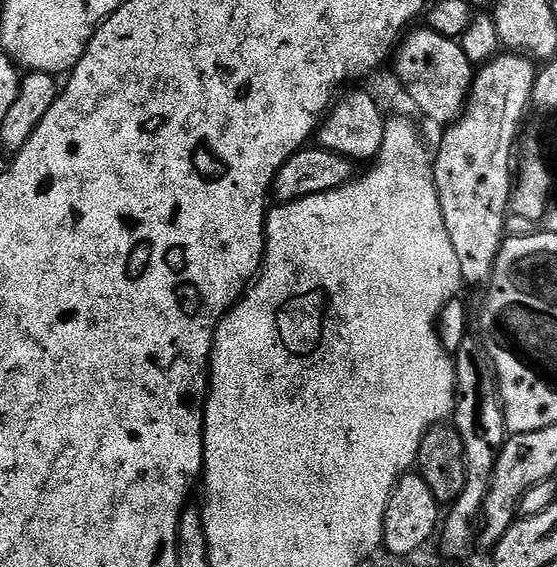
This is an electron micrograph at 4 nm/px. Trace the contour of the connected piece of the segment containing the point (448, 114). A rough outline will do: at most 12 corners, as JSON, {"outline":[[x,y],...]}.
{"outline":[[411,28],[394,73],[417,112],[448,127],[476,69],[455,38]]}

